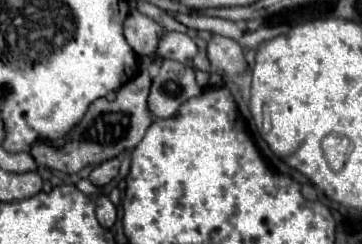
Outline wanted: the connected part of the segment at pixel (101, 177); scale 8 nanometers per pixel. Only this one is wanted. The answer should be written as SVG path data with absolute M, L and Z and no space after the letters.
M111 158L111 160L105 160L99 166L95 166L93 172L89 174L89 180L95 186L105 186L113 178L117 178L117 174L119 174L119 158Z

